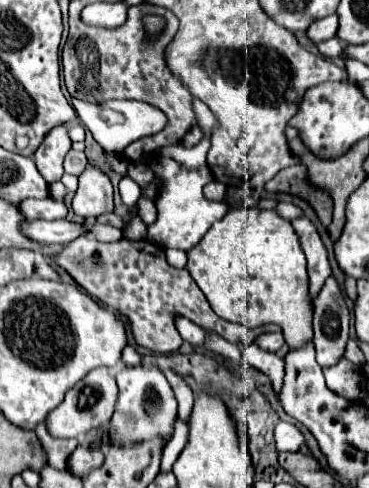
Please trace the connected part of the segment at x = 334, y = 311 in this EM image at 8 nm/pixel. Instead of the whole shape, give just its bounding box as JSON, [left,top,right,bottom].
[314,277,350,367]

